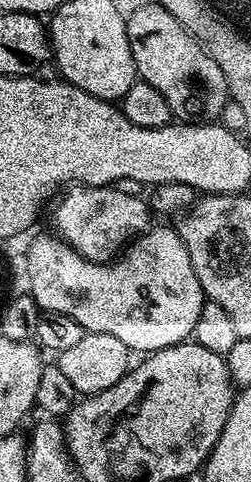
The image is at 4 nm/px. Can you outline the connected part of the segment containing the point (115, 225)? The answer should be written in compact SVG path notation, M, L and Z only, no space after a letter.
M71 185L53 203L53 233L68 243L73 250L80 252L80 256L93 262L109 262L119 257L139 234L146 233L151 225L150 218L152 219L147 199L137 198L122 189L126 188Z

